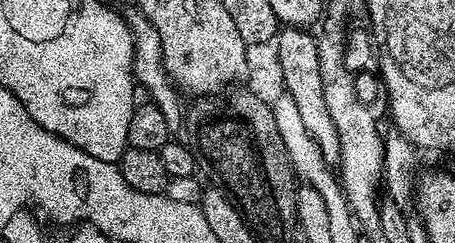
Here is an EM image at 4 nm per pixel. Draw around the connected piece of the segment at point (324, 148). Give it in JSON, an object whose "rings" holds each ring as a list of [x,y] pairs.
{"rings":[[[285,27],[277,35],[278,56],[284,82],[283,89],[296,103],[298,112],[301,113],[302,124],[318,144],[323,159],[332,166],[340,161],[340,142],[336,126],[334,126],[326,106],[321,66],[318,64],[316,38],[308,33],[310,32],[301,27]]]}

